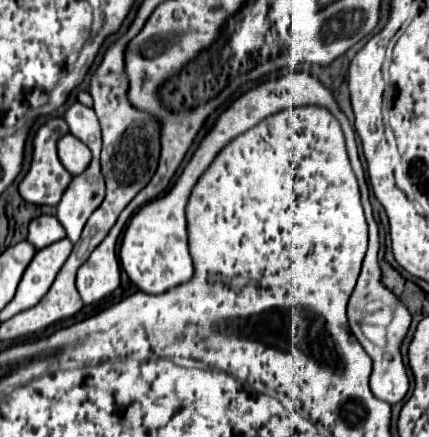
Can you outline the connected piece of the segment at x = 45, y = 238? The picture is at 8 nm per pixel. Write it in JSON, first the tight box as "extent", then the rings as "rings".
{"extent":[26,215,66,251],"rings":[[[40,215],[30,221],[26,241],[30,245],[34,245],[36,251],[40,251],[64,237],[66,237],[66,233],[54,215]]]}

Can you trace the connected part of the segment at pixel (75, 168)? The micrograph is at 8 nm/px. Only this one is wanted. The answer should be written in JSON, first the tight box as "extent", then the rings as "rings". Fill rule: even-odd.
{"extent":[58,133,92,175],"rings":[[[68,133],[68,135],[58,139],[58,157],[60,157],[62,165],[72,175],[76,175],[76,173],[82,173],[88,167],[92,153],[82,141],[78,141],[74,135]]]}

